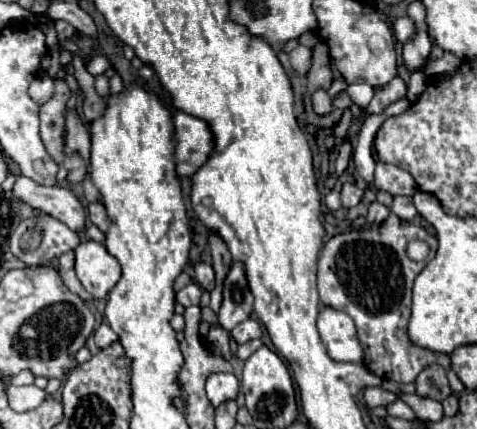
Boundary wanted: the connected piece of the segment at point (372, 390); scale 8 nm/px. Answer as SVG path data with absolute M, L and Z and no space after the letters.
M367 387L367 389L365 389L365 403L367 403L369 407L377 407L377 405L387 407L387 405L393 403L395 399L397 399L397 395L391 393L391 391L385 391L383 387Z

